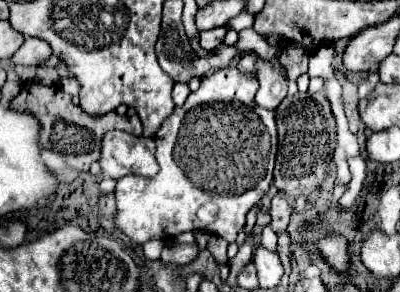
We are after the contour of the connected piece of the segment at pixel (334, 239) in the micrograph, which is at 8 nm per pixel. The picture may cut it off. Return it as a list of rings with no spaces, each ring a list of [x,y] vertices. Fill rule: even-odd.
[[[333,234],[333,236],[325,236],[321,242],[319,242],[319,250],[323,254],[323,258],[327,260],[329,266],[341,270],[341,272],[347,272],[349,270],[349,256],[347,256],[347,240],[339,234]]]

